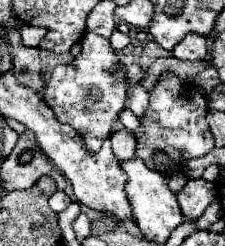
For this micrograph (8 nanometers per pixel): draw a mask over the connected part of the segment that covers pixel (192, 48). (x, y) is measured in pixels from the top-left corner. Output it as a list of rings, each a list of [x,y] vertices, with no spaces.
[[[186,35],[172,51],[172,55],[176,59],[182,59],[182,61],[202,61],[206,59],[208,55],[208,45],[206,45],[206,39],[200,37],[200,35]]]

